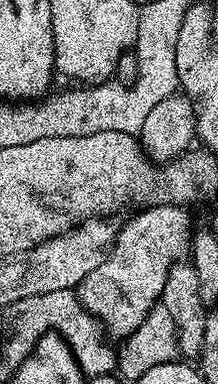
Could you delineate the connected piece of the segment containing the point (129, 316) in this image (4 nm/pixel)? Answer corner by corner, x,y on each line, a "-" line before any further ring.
149,205
138,211
141,212
134,219
127,220
123,225
120,224
116,239
105,259
97,268
87,273
75,288
75,294
81,306
94,316
102,328
117,341
128,339
131,333
135,333
135,329
139,329
139,325
143,325
150,309
158,306
159,300
165,294
170,269
174,263
186,258
191,247
189,215
185,212
188,210
177,205

